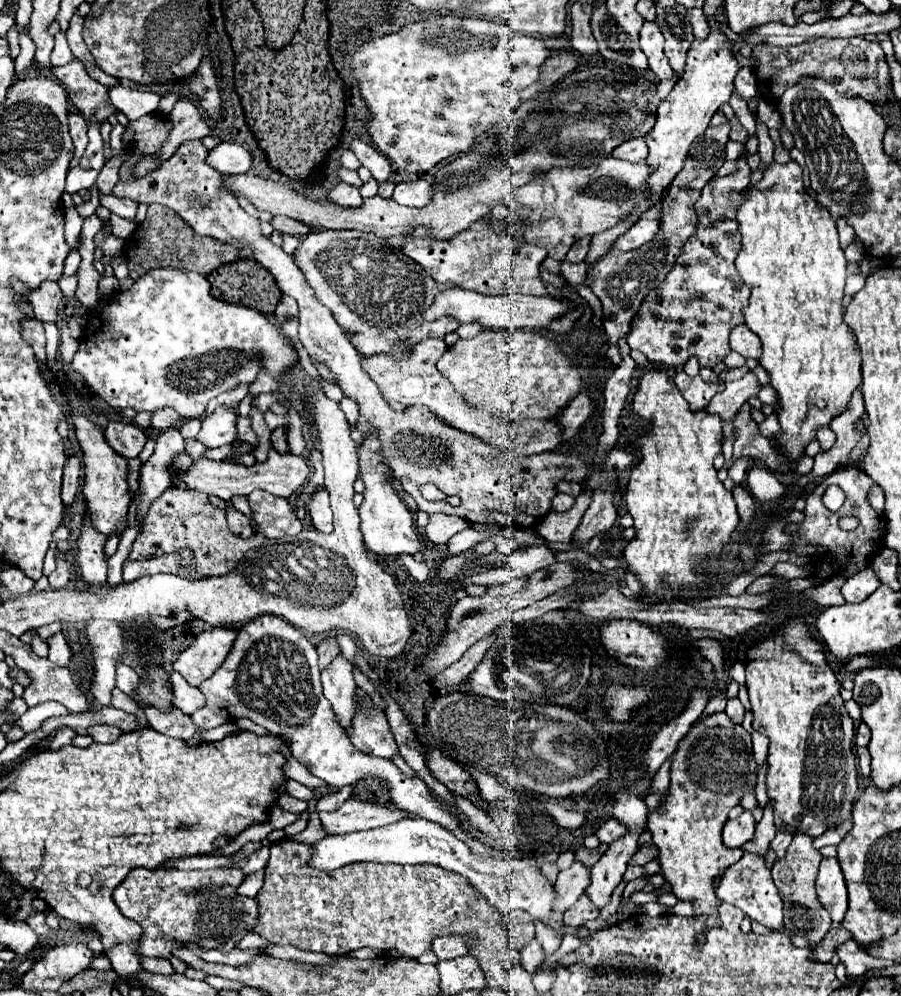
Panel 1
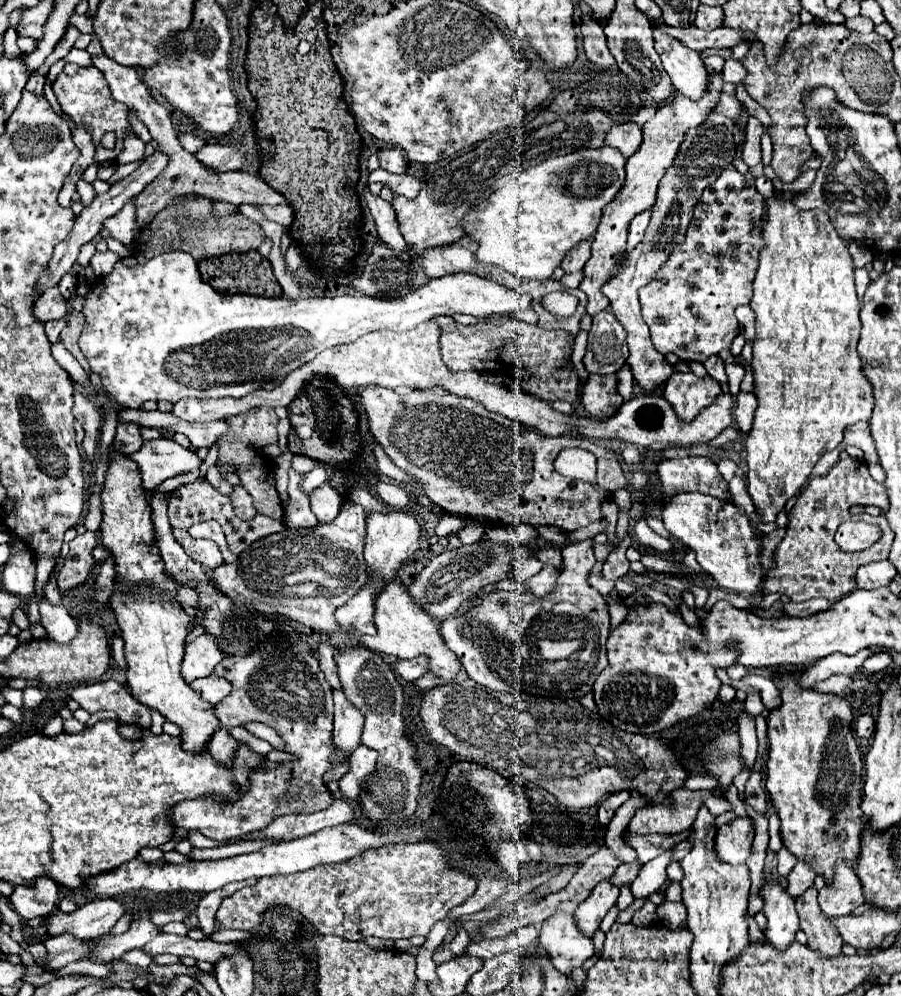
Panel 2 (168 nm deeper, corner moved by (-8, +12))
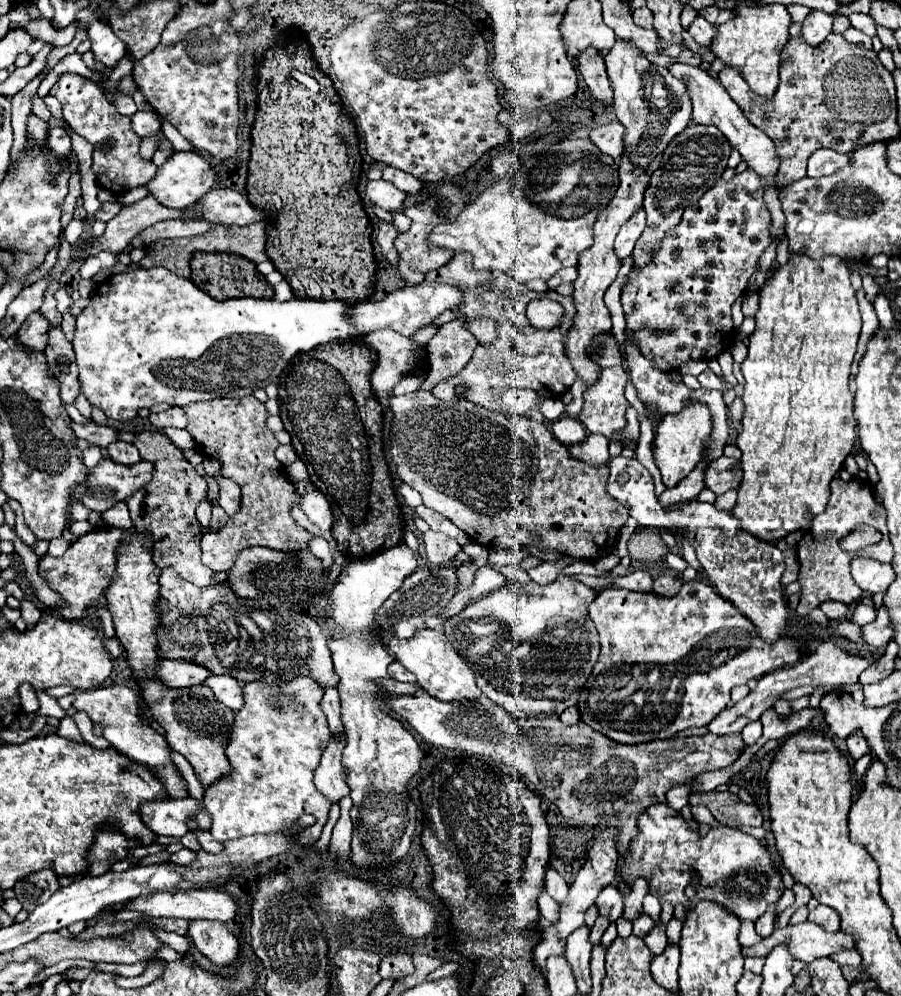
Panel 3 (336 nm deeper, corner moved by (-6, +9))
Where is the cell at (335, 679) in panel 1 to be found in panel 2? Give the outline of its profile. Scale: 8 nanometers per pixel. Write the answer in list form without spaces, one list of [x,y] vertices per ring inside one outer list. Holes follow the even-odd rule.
[[[343,689],[333,691],[335,699],[335,727],[333,727],[333,755],[331,769],[323,775],[323,781],[339,781],[349,771],[349,757],[361,745],[361,731],[365,717],[343,695]]]

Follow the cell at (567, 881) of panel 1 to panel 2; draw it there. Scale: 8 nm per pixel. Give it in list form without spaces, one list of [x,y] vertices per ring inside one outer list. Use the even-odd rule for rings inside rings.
[[[557,911],[541,925],[539,945],[551,957],[553,967],[565,977],[593,955],[593,941],[579,933],[573,915]]]

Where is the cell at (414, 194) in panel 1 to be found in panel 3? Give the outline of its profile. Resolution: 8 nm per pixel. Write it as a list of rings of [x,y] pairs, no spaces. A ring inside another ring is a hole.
[[[371,180],[367,184],[367,196],[371,198],[373,204],[385,208],[385,210],[401,210],[407,194],[399,188],[395,188],[387,180]]]

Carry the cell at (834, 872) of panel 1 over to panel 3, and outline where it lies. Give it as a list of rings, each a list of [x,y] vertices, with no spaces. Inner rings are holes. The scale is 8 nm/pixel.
[[[817,906],[815,910],[811,910],[809,922],[815,922],[815,924],[823,926],[825,930],[837,930],[839,924],[841,924],[839,914],[835,910],[831,910],[829,906]]]

